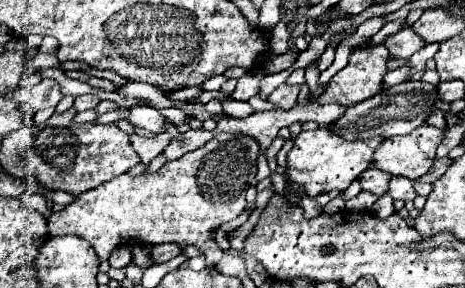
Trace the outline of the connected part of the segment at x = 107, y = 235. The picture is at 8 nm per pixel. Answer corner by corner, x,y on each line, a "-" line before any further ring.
221,132
215,138
211,138
201,148
183,154
179,160
165,162
155,174
151,176
129,176
121,174
109,182
103,182
101,186
87,190
79,194
71,204
67,204
61,212
53,212
47,218
47,228
51,236
67,236
75,234
83,240
87,240
97,256
101,260
107,260
115,246
127,244
129,240
143,240
150,245
173,242
177,246
197,246
207,260
207,266
215,266
223,250
213,238
213,230
229,220
235,220
245,210
245,192
253,184
257,174
257,154
259,154
259,142
247,134
231,134

